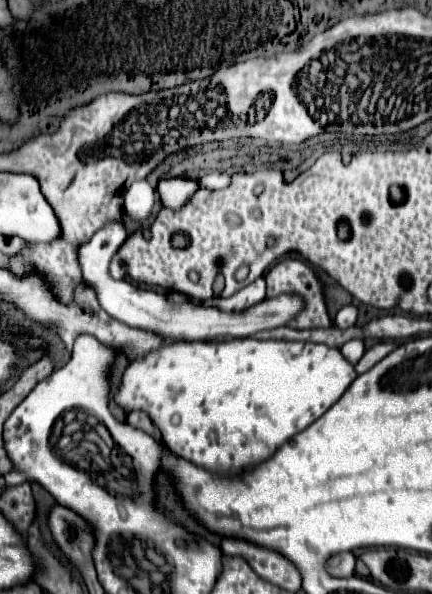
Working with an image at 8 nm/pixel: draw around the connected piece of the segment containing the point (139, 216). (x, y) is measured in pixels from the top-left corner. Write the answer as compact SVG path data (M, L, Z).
M135 181L124 195L124 209L137 223L151 217L155 207L155 189L147 181Z

